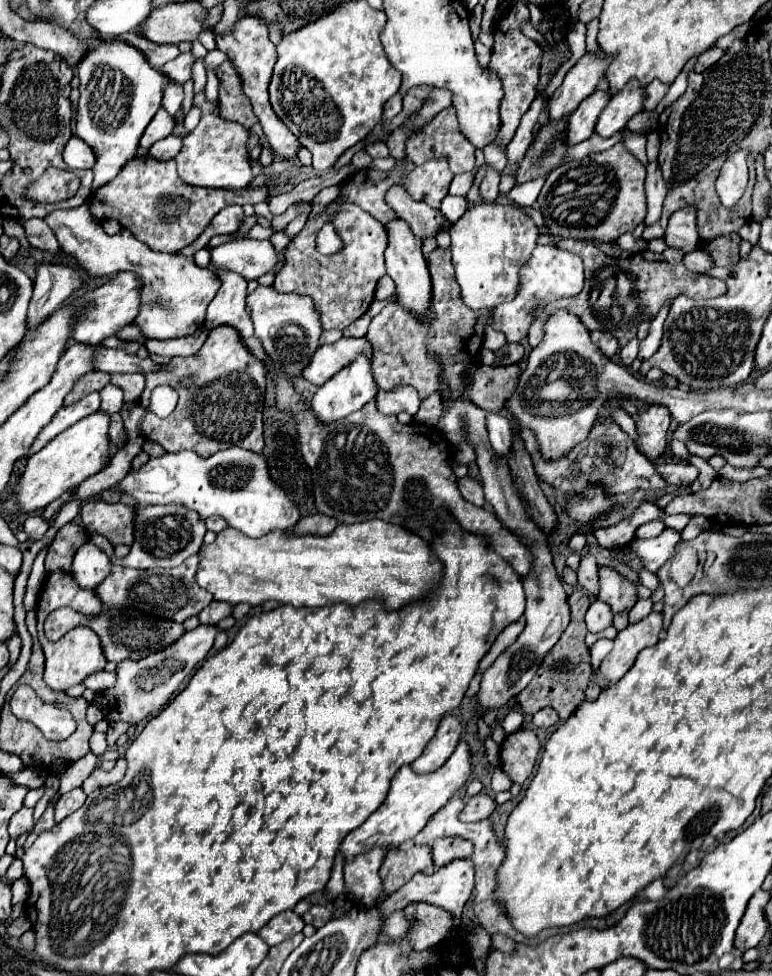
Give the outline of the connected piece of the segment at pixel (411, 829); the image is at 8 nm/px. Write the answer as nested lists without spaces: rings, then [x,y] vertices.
[[[459,740],[451,758],[435,772],[417,774],[411,768],[411,764],[401,766],[391,782],[389,794],[383,800],[383,804],[373,812],[371,818],[367,818],[359,828],[355,828],[343,840],[341,852],[345,854],[345,858],[353,858],[357,854],[367,852],[373,846],[399,846],[405,840],[413,838],[427,824],[429,816],[433,812],[437,812],[441,806],[445,806],[447,800],[471,780],[473,770],[475,770],[475,766],[473,766],[473,756],[471,756],[471,748],[469,748],[467,740]]]

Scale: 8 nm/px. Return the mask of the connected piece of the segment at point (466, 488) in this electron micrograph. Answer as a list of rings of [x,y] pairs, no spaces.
[[[467,476],[467,478],[459,478],[457,484],[459,484],[459,490],[461,490],[461,494],[463,494],[463,498],[465,498],[467,502],[471,502],[471,504],[475,504],[475,506],[483,506],[483,504],[485,504],[483,486],[481,486],[477,480],[473,480],[473,478]]]

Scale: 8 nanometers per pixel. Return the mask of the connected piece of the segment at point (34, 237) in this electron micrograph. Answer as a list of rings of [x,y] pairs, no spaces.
[[[39,218],[25,220],[23,228],[25,228],[25,236],[27,236],[31,246],[35,246],[39,250],[49,250],[49,252],[57,252],[59,250],[55,234],[51,232],[51,228],[43,220],[39,220]]]

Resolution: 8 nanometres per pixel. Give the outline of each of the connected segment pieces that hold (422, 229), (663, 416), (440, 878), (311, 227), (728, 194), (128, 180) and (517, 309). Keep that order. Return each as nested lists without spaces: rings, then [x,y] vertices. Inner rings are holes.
[[[395,186],[391,192],[387,192],[387,204],[391,204],[391,208],[399,214],[399,218],[411,226],[411,232],[421,242],[429,238],[437,238],[437,234],[443,228],[451,228],[451,222],[443,216],[441,210],[435,210],[423,202],[411,200],[405,188]]]
[[[651,404],[641,412],[641,418],[635,422],[639,432],[639,452],[643,452],[649,460],[659,458],[667,448],[667,428],[671,422],[671,414],[661,404]]]
[[[453,860],[441,868],[437,868],[433,874],[425,874],[425,872],[417,872],[405,886],[401,886],[397,890],[397,894],[391,894],[381,906],[379,912],[381,916],[389,916],[393,910],[405,908],[405,904],[409,902],[427,902],[427,904],[435,904],[441,906],[449,912],[455,914],[455,928],[461,924],[459,922],[459,914],[463,910],[463,904],[469,900],[471,890],[473,890],[473,878],[475,878],[475,868],[471,860]]]
[[[343,202],[341,206],[327,206],[323,214],[317,220],[307,222],[301,234],[297,234],[287,246],[287,262],[275,274],[277,278],[273,282],[273,288],[277,292],[295,292],[295,294],[311,296],[315,300],[315,306],[321,312],[323,328],[343,330],[359,316],[363,316],[371,306],[371,302],[375,300],[377,280],[385,276],[383,252],[387,248],[387,242],[389,242],[387,228],[371,214],[361,210],[359,206],[349,202]],[[333,212],[335,212],[335,218],[333,218]],[[327,220],[331,220],[337,226],[337,236],[343,242],[343,248],[331,256],[323,256],[315,248],[317,232]],[[301,270],[309,274],[301,274]]]
[[[739,150],[735,154],[729,156],[721,168],[721,174],[715,183],[715,189],[721,204],[723,206],[735,206],[745,188],[747,188],[747,180],[749,180],[749,158],[751,152],[748,150]]]
[[[137,156],[125,164],[125,168],[117,174],[115,180],[101,186],[95,196],[91,194],[91,214],[97,220],[115,218],[123,228],[131,230],[141,242],[145,242],[153,250],[175,254],[181,248],[189,246],[225,204],[243,206],[267,202],[269,192],[271,188],[267,184],[247,186],[243,190],[189,186],[179,180],[175,160],[159,162],[151,156]]]
[[[537,246],[531,260],[523,266],[521,288],[513,302],[501,304],[493,310],[495,328],[507,336],[507,342],[521,342],[529,334],[529,326],[543,312],[543,308],[561,298],[573,298],[583,290],[583,260],[567,250],[555,246]]]

